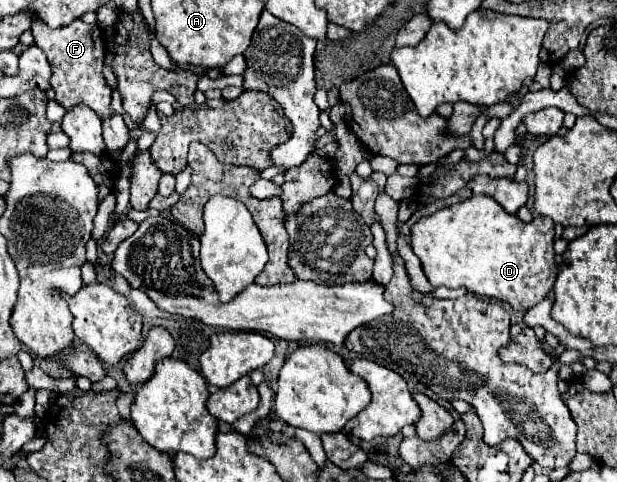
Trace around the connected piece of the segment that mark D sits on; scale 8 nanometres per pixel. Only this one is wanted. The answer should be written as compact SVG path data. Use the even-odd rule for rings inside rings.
M471 196L465 202L437 210L431 216L423 216L411 226L411 248L421 260L421 268L433 288L467 288L471 294L497 298L507 302L517 312L527 312L543 298L555 284L557 266L553 252L553 220L547 216L535 216L531 222L521 222L515 214L505 212L491 196Z

